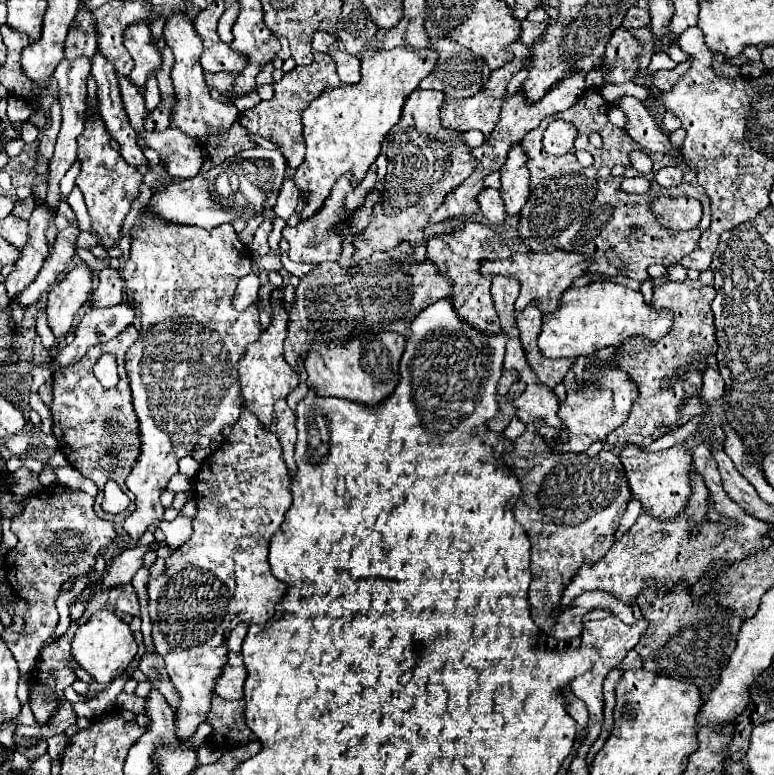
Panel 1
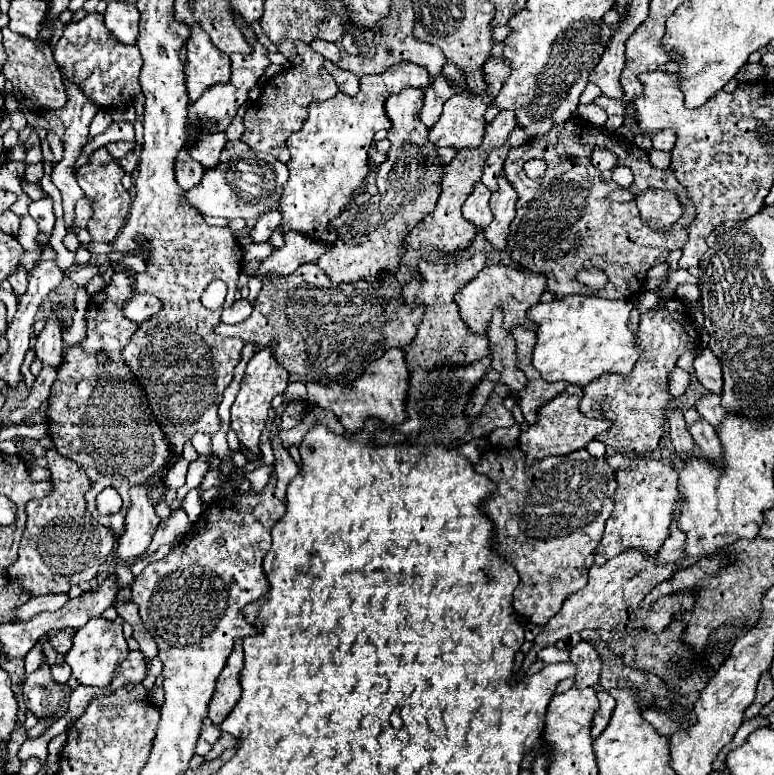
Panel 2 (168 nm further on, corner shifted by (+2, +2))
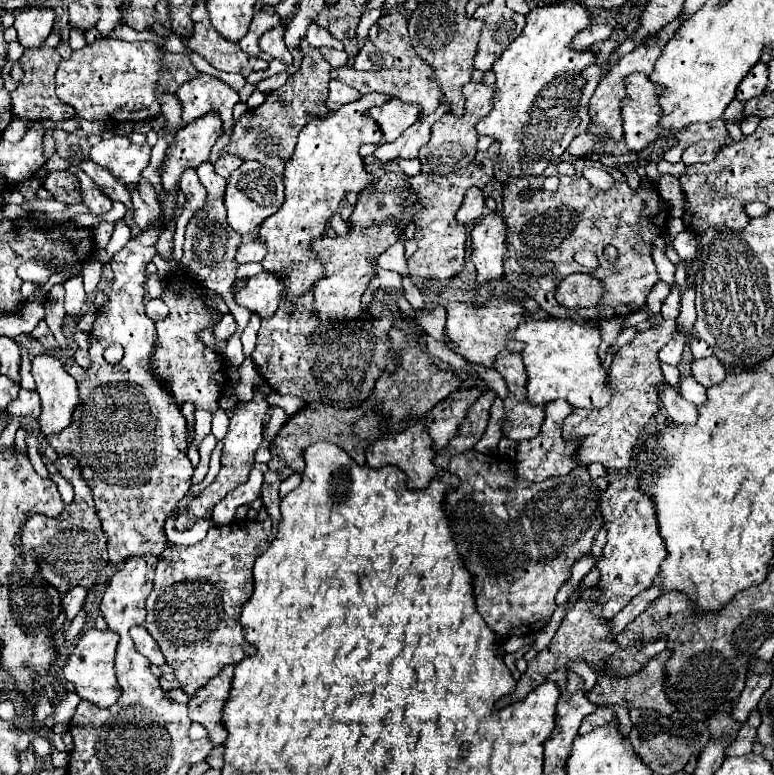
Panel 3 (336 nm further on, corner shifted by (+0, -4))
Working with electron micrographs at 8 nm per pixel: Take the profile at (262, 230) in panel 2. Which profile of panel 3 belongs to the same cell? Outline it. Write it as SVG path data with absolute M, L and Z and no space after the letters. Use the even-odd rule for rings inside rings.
M249 240L249 242L245 242L245 244L241 244L239 246L239 250L237 250L237 264L245 264L245 262L261 262L263 258L265 258L265 254L267 254L267 250L265 250L265 246L261 244L261 242L257 242L257 240Z

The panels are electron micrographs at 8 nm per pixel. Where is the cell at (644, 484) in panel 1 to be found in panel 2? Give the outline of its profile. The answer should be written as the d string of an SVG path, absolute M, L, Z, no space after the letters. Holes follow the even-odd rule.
M635 458L628 468L617 470L617 484L615 508L605 524L605 534L597 552L605 554L605 558L613 558L627 548L643 548L655 554L669 536L675 500L679 498L675 468L661 460Z

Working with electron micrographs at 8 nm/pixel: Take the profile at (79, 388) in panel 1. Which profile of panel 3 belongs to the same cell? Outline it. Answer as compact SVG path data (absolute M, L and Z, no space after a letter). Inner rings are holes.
M211 112L175 134L175 142L167 148L161 170L161 222L155 220L149 224L113 256L113 290L109 302L99 308L97 320L89 334L89 356L93 366L83 370L73 358L65 362L67 374L71 374L79 384L79 404L73 412L71 424L61 434L49 436L47 440L59 456L73 456L79 460L81 472L85 474L85 480L95 496L111 564L119 564L127 558L143 554L159 556L167 544L163 524L191 486L193 466L187 458L185 418L179 406L175 406L175 398L171 398L167 386L161 384L155 374L151 374L151 354L155 352L157 332L155 322L145 314L143 284L145 268L157 254L155 244L159 230L175 216L181 174L207 162L209 150L219 136L221 120ZM115 342L123 344L125 356L119 364L111 366L105 362L103 350Z

